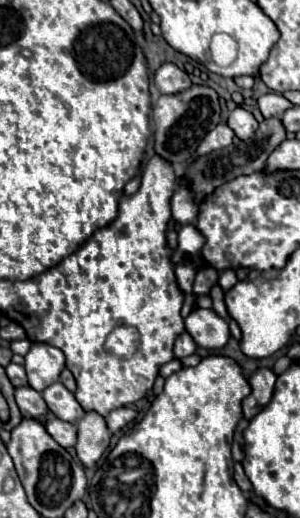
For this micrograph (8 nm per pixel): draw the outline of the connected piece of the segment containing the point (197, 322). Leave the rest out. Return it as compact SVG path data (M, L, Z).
M194 309L186 317L186 331L192 335L196 345L204 349L220 349L230 337L226 319L220 319L212 309Z

